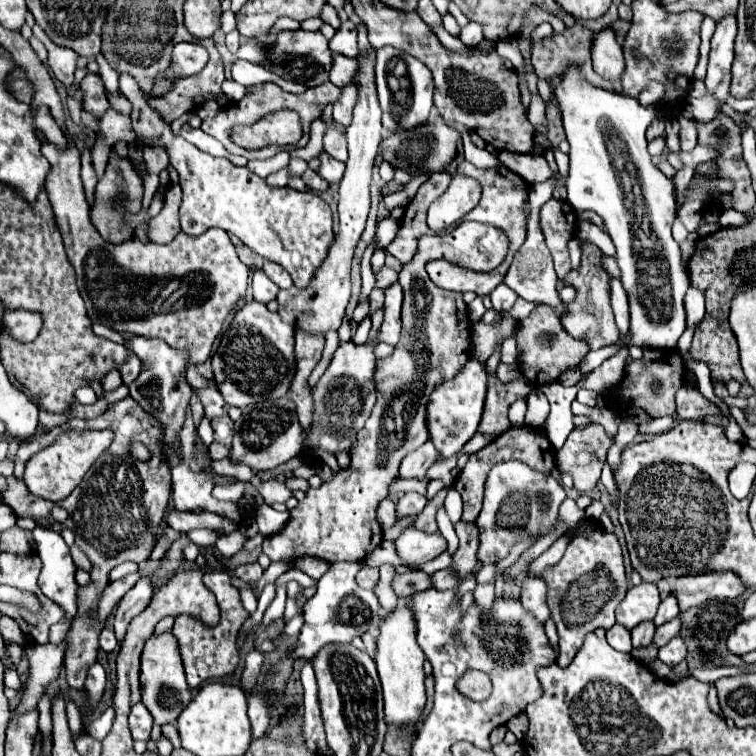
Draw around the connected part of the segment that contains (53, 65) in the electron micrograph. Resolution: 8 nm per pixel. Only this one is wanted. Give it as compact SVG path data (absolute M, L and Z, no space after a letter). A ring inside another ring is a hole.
M34 25L32 29L34 37L40 39L48 51L48 67L50 71L54 73L54 77L64 83L66 87L72 85L72 79L74 79L74 71L76 71L76 61L78 61L78 55L66 47L58 47L56 43L50 43L50 39L46 37L46 33Z

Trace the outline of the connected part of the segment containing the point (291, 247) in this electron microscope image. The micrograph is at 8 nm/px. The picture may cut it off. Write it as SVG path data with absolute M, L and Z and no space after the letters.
M120 75L120 91L132 103L132 127L146 145L164 145L170 155L170 165L176 169L182 187L180 227L188 235L200 235L210 227L224 229L236 235L246 247L260 257L280 263L292 277L296 287L306 287L314 271L326 259L328 247L334 239L332 213L314 193L300 193L290 187L268 187L264 179L236 167L228 159L218 159L202 153L182 137L174 137L170 125L148 107L146 95L138 89L130 75Z

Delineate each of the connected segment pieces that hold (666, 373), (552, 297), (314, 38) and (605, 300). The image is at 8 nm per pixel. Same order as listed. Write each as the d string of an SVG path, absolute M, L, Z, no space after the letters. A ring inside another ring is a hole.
M644 349L642 359L638 361L630 361L624 369L624 379L620 381L620 385L616 387L616 399L618 405L624 405L624 409L618 411L626 411L626 409L636 409L640 407L642 411L646 411L650 417L664 417L664 415L672 415L676 411L674 405L674 397L676 391L680 387L686 385L686 367L682 357L678 355L678 351L654 351L654 349ZM658 381L662 383L662 395L654 395L652 393L652 383Z
M548 179L546 183L536 183L530 187L530 215L528 215L528 239L526 243L522 245L522 249L514 255L514 261L506 273L506 279L504 283L516 291L522 299L526 301L536 301L536 303L546 303L550 305L552 309L556 309L558 313L562 313L564 309L564 303L558 299L558 291L556 291L556 285L558 285L558 277L554 273L554 267L552 267L552 255L544 243L544 235L542 235L542 229L540 229L540 207L552 197L552 187L556 185L558 181L556 179Z
M282 31L278 33L278 43L268 51L268 69L282 77L284 81L302 83L306 87L318 87L328 81L334 53L328 47L328 39L320 31Z
M584 241L580 267L572 269L570 275L562 279L562 283L576 291L576 299L566 303L566 315L560 315L562 329L576 339L586 339L590 349L602 349L614 345L620 339L620 331L614 323L610 307L610 275L602 267L602 251L594 243Z

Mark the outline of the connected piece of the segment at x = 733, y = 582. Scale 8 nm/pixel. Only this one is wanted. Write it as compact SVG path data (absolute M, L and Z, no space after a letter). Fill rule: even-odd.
M706 571L702 575L684 575L674 581L674 593L680 611L700 605L708 599L732 599L746 591L734 571Z

